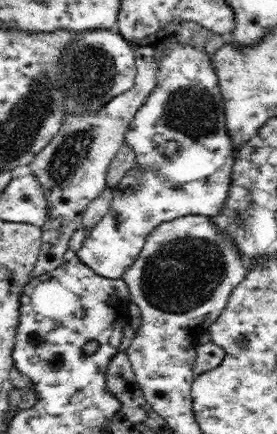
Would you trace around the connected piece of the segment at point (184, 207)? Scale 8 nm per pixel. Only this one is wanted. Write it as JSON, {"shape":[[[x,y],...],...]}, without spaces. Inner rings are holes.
{"shape":[[[170,43],[170,45],[161,46],[161,52],[156,55],[156,87],[152,89],[152,93],[148,99],[140,106],[136,115],[130,121],[130,127],[126,133],[125,143],[134,150],[136,154],[136,165],[124,175],[124,178],[113,189],[114,198],[112,199],[110,208],[106,215],[95,225],[94,228],[89,230],[88,237],[83,242],[81,249],[77,256],[88,266],[91,267],[97,274],[102,277],[110,279],[120,279],[126,270],[136,261],[140,256],[142,249],[145,245],[149,233],[158,225],[174,220],[178,217],[185,216],[216,216],[224,208],[224,203],[228,197],[231,185],[231,174],[235,161],[236,149],[231,142],[230,134],[228,133],[227,125],[225,124],[225,101],[221,94],[218,76],[210,58],[203,49],[192,47],[192,45],[184,45],[183,43]]]}

